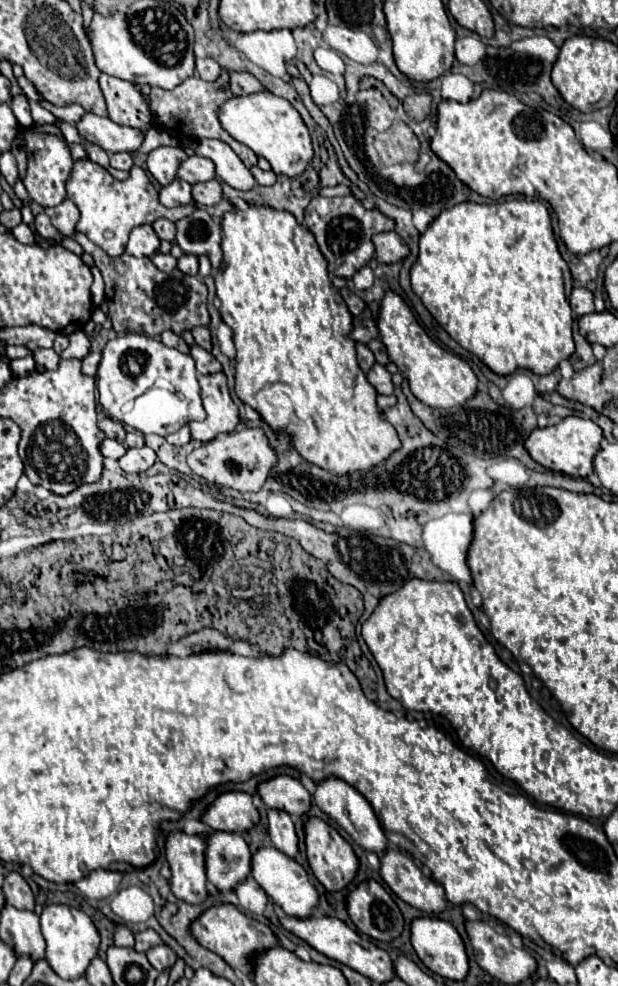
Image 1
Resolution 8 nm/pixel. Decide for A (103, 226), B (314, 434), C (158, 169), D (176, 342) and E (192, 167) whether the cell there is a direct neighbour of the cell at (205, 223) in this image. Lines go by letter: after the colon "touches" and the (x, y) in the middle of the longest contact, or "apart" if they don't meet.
A: touches (186, 215)
B: touches (221, 247)
C: apart
D: apart
E: apart

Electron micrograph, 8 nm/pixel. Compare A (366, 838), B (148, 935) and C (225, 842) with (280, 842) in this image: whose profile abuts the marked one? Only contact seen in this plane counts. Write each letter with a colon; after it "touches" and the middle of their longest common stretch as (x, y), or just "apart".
A: apart
B: apart
C: apart

